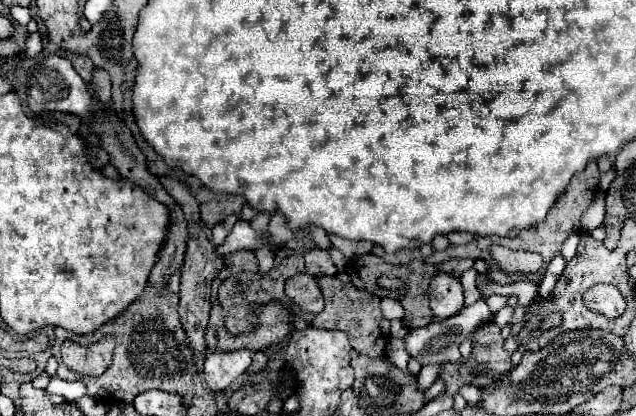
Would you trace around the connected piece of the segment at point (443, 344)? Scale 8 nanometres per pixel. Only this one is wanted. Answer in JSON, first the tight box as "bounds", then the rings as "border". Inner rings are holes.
{"bounds":[405,300,489,364],"border":[[[477,300],[475,304],[471,306],[465,306],[461,308],[461,312],[457,312],[455,316],[451,318],[445,318],[445,320],[435,320],[423,328],[415,328],[407,334],[405,338],[405,346],[407,346],[407,352],[409,356],[415,356],[419,358],[421,364],[437,364],[437,362],[457,362],[461,358],[459,354],[459,344],[477,328],[483,324],[483,320],[487,322],[489,320],[489,308],[483,300]]]}

